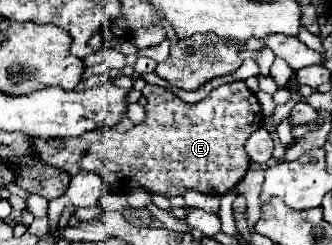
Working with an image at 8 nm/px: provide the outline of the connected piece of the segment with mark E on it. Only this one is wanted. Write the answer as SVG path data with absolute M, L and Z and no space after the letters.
M244 80L230 82L224 86L218 86L210 92L208 98L196 104L188 104L174 96L172 92L160 88L160 86L146 86L144 96L148 100L146 108L146 118L136 124L128 132L118 132L116 128L102 128L96 132L84 132L84 136L64 140L64 138L50 138L50 140L38 140L34 138L34 146L38 148L38 156L52 164L58 166L60 170L66 170L68 174L78 174L80 170L90 170L96 172L104 178L108 190L118 190L126 192L132 188L144 188L144 190L154 190L164 196L176 196L182 194L184 190L198 190L202 194L212 194L212 196L222 196L230 188L234 188L246 174L250 160L248 154L244 152L244 140L264 124L264 114L260 108L260 102L254 92L250 92L244 84Z

